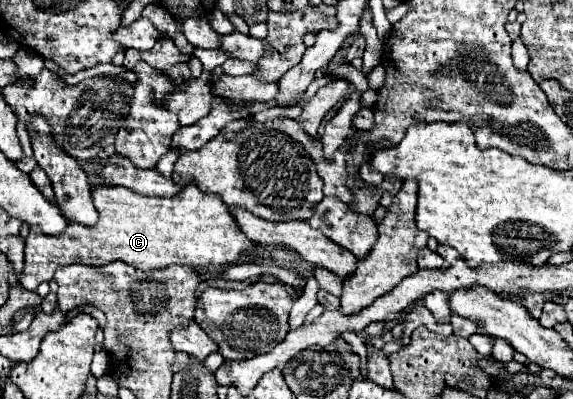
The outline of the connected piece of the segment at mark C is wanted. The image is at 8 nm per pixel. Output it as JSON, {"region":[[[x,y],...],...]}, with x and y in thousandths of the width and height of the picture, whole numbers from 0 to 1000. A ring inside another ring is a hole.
{"region":[[[342,461],[321,466],[318,491],[311,486],[300,496],[241,491],[216,466],[171,466],[161,476],[161,501],[175,531],[175,551],[157,571],[122,551],[108,591],[80,591],[70,571],[52,566],[42,672],[35,682],[35,712],[45,727],[63,727],[70,707],[87,707],[98,672],[119,662],[182,667],[199,652],[216,652],[241,677],[279,677],[297,662],[325,662],[387,682],[426,637],[440,637],[454,622],[454,612],[422,586],[391,501],[380,486],[349,481]]]}

